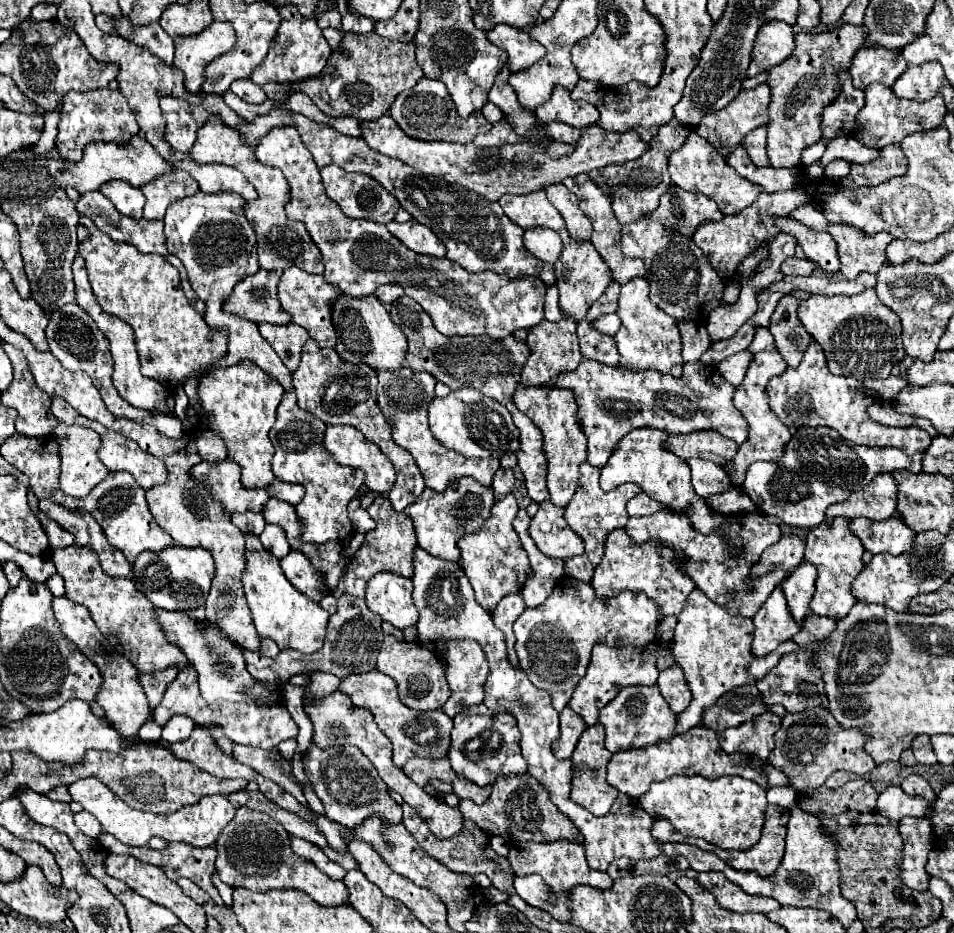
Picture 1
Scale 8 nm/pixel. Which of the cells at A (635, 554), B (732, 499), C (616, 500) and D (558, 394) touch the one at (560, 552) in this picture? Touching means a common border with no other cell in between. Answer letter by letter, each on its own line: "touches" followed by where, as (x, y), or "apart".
A: apart
B: apart
C: touches (575, 533)
D: touches (555, 504)

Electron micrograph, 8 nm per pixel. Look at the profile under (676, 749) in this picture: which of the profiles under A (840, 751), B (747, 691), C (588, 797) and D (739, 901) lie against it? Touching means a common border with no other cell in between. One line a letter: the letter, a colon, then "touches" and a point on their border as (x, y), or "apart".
A: touches (781, 771)
B: touches (709, 727)
C: touches (606, 775)
D: apart

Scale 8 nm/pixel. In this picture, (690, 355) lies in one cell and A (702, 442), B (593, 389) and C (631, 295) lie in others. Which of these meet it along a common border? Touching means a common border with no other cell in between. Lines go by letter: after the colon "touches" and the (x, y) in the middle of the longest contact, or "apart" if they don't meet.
A: apart
B: touches (690, 362)
C: touches (680, 341)

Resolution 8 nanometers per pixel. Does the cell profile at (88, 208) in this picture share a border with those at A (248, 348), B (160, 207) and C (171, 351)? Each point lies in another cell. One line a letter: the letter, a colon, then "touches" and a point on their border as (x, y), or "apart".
A: touches (164, 237)
B: touches (151, 219)
C: touches (120, 241)

